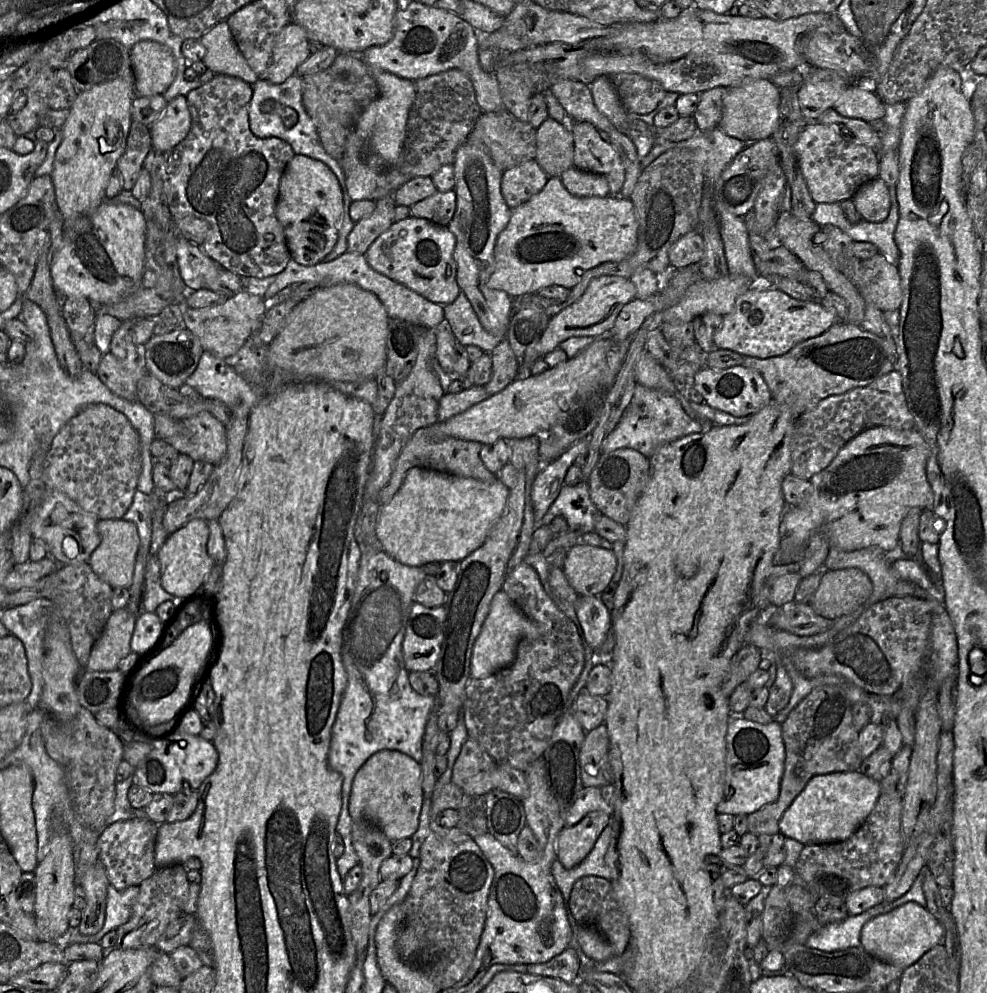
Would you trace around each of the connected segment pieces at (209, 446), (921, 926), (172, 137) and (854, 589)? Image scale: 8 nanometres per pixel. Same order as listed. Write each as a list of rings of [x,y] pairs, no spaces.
[[[208,410],[183,420],[186,435],[164,439],[179,453],[190,456],[194,461],[220,463],[227,452],[225,426]]]
[[[908,902],[867,921],[861,929],[860,941],[863,949],[875,959],[904,970],[917,962],[931,948],[941,944],[944,937],[944,926],[926,908],[916,902]]]
[[[178,95],[167,103],[162,115],[149,127],[152,148],[164,153],[184,140],[191,128],[191,113],[186,96]]]
[[[827,569],[809,604],[818,615],[835,620],[858,609],[871,593],[871,581],[861,570]]]

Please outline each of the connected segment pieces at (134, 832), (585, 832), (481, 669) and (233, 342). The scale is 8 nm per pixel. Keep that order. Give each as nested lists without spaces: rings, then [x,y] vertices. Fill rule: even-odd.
[[[149,818],[118,821],[105,827],[97,846],[99,862],[104,866],[110,885],[118,890],[139,886],[157,869],[155,865],[155,843],[159,825]]]
[[[593,811],[577,824],[564,827],[556,838],[556,859],[566,869],[578,866],[591,852],[609,823],[610,816],[602,811]]]
[[[502,589],[499,590],[491,600],[488,614],[474,642],[470,678],[487,678],[509,667],[515,660],[519,641],[523,638],[537,638],[538,636],[537,626],[519,611]]]
[[[242,290],[220,303],[203,307],[183,308],[183,320],[188,329],[195,334],[204,349],[217,357],[226,358],[235,354],[247,339],[259,330],[266,314],[266,298]]]

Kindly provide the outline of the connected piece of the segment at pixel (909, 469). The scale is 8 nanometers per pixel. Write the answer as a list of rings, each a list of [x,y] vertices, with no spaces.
[[[877,426],[866,429],[852,438],[840,449],[835,458],[826,468],[811,477],[809,481],[812,485],[812,492],[808,500],[800,506],[787,506],[780,525],[780,546],[778,549],[778,556],[781,556],[781,562],[779,562],[778,565],[799,563],[803,560],[807,543],[815,532],[823,532],[825,534],[830,548],[836,548],[843,551],[854,551],[867,547],[878,547],[885,552],[893,550],[898,545],[900,526],[906,513],[911,508],[917,507],[924,510],[931,507],[933,504],[933,493],[926,471],[929,454],[930,449],[928,443],[916,428],[911,430],[898,430],[886,426]]]

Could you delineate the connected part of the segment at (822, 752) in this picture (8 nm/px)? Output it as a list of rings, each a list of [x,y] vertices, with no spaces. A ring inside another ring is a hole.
[[[822,685],[814,688],[790,711],[781,724],[785,746],[784,772],[780,793],[773,803],[764,805],[749,814],[748,832],[755,836],[777,834],[779,821],[794,799],[814,776],[859,770],[863,758],[859,745],[859,732],[853,726],[852,703],[839,685]]]

